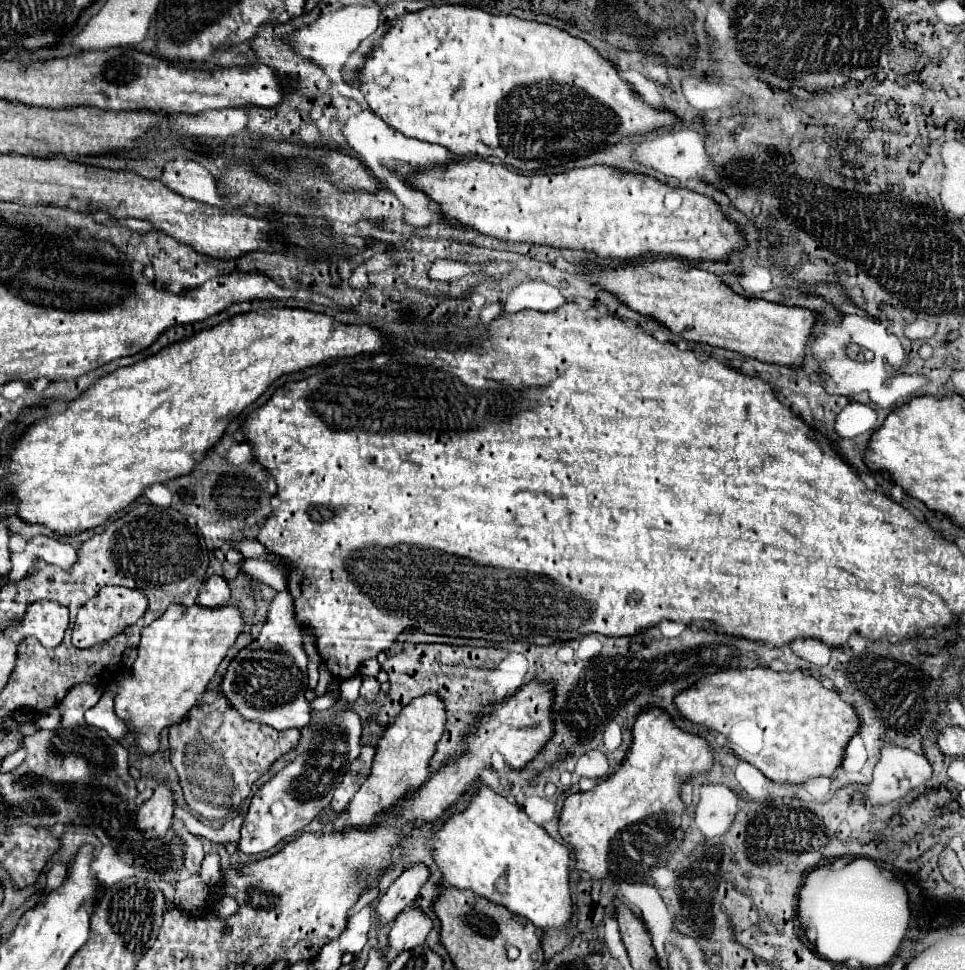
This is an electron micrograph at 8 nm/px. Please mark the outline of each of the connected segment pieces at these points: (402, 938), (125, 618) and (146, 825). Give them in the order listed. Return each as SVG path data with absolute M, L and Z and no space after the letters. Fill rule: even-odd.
M410 906L398 916L396 924L392 926L388 936L388 948L394 952L404 952L422 946L430 930L432 920L422 910Z
M106 586L96 596L92 596L78 612L76 624L72 630L72 644L76 648L90 648L94 644L100 644L116 634L120 634L124 628L132 626L144 612L146 612L148 600L142 592L122 588L122 586Z
M158 786L150 800L146 800L136 812L136 828L146 840L164 838L172 826L174 798L168 786Z

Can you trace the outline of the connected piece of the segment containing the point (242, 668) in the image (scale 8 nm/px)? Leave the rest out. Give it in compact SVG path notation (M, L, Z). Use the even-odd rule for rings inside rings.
M278 592L272 602L284 602L284 632L280 630L278 650L266 648L244 648L230 662L228 672L220 682L222 694L230 704L250 720L264 722L276 730L286 728L304 728L310 722L310 704L306 702L306 666L308 654L304 650L302 632L294 626L294 610L290 610L290 592Z

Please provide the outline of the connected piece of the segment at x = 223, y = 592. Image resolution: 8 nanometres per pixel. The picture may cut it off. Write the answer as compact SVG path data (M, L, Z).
M210 576L204 582L204 592L198 594L196 604L202 608L222 608L230 602L230 588L228 582L220 576Z

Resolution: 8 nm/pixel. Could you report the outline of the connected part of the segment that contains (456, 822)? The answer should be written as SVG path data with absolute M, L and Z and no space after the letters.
M480 786L468 808L464 812L456 812L446 818L436 830L434 838L426 842L434 864L442 872L442 878L460 890L472 890L478 896L488 898L490 902L506 906L510 912L528 918L538 930L566 926L572 916L572 898L568 886L568 864L570 864L570 850L548 836L548 832L534 824L520 806L508 802L502 794L490 790L488 786Z

